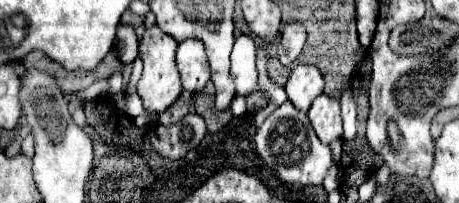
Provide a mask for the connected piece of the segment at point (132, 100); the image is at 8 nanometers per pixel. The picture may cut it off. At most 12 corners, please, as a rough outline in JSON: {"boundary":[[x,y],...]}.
{"boundary":[[136,92],[125,94],[125,110],[129,116],[139,116],[145,110]]}

